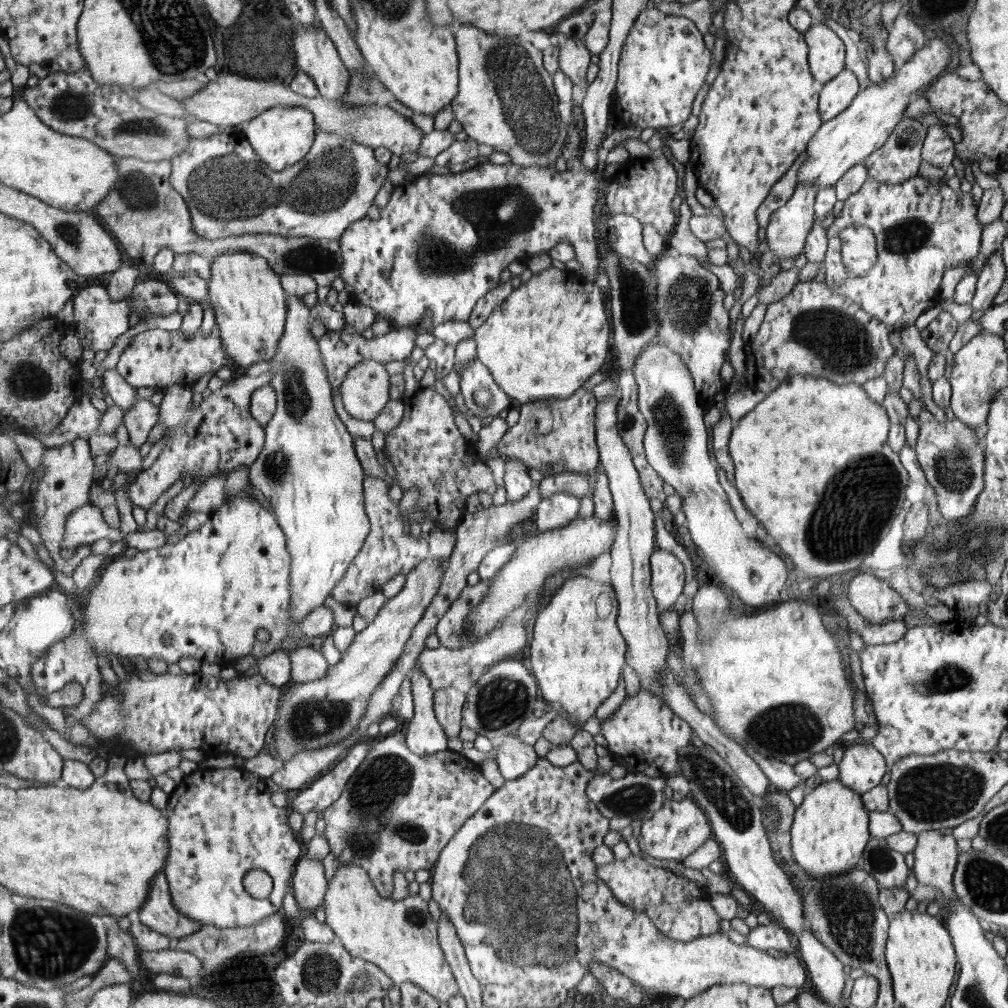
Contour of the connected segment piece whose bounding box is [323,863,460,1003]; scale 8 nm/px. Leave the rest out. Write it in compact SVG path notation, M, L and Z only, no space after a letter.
M342 863L334 871L332 878L327 883L324 908L326 909L325 923L335 932L337 940L349 950L351 955L366 959L378 965L391 979L394 985L401 985L410 981L432 995L438 1002L450 1002L456 992L460 990L456 976L452 976L450 967L446 968L444 954L438 946L438 934L436 934L436 922L432 920L428 912L428 904L420 900L418 894L408 895L404 900L396 901L392 898L382 897L373 879L369 877L360 865L345 865Z

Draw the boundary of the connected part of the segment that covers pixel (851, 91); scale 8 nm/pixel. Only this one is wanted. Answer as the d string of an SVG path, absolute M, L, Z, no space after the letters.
M847 68L842 69L825 85L820 86L818 112L823 122L846 110L859 93L858 87L858 78Z

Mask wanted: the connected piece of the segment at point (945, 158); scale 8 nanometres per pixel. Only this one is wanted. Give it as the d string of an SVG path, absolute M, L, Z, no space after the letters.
M942 123L927 127L921 159L934 166L946 169L955 158L955 142L946 133Z

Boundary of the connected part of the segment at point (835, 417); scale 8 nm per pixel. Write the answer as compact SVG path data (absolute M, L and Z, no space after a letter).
M794 375L788 380L782 381L776 390L768 393L766 398L756 405L756 408L740 418L736 428L732 428L729 453L735 464L735 472L732 475L735 487L740 491L747 509L766 528L768 538L774 548L788 557L793 567L800 568L808 576L818 576L818 578L820 576L826 576L826 578L834 576L834 578L838 578L850 570L860 569L864 557L870 554L878 544L880 531L889 527L890 518L894 518L892 514L897 515L898 512L902 512L902 503L905 500L904 490L909 483L909 474L901 463L899 454L894 452L887 443L888 432L892 426L888 419L887 412L881 403L872 401L863 385L856 383L839 385L827 378Z

